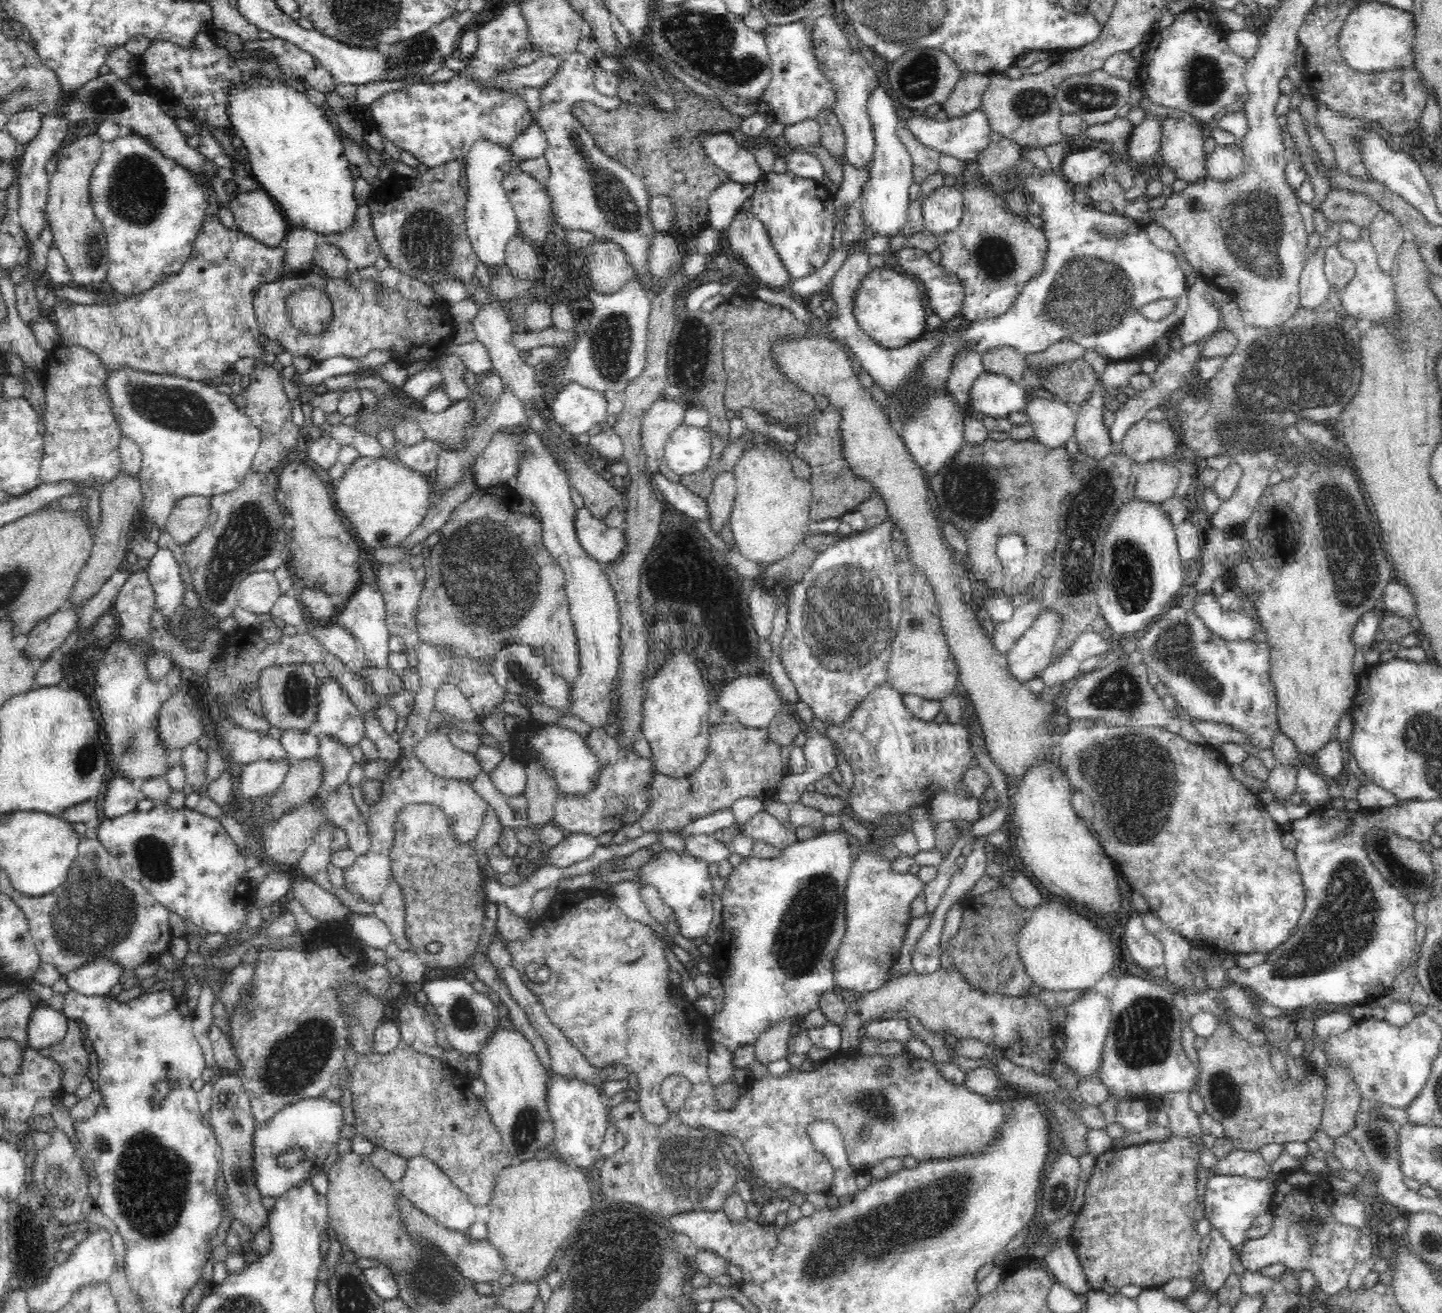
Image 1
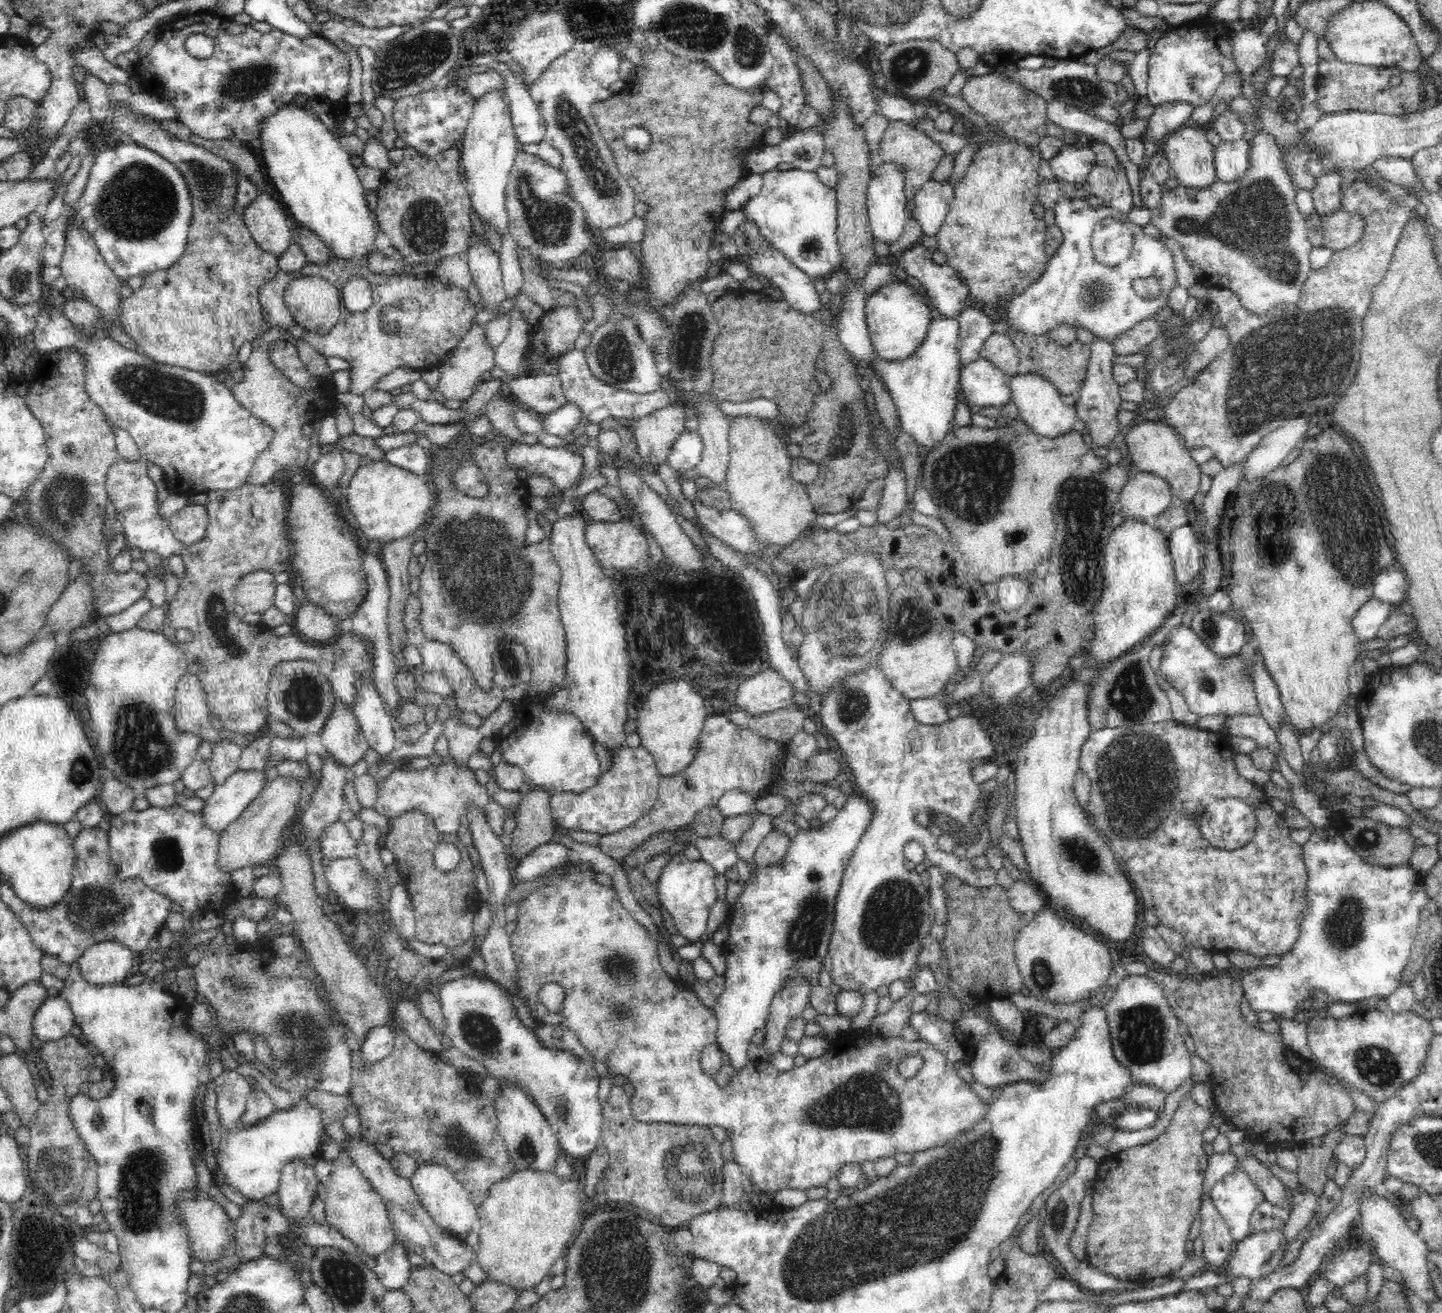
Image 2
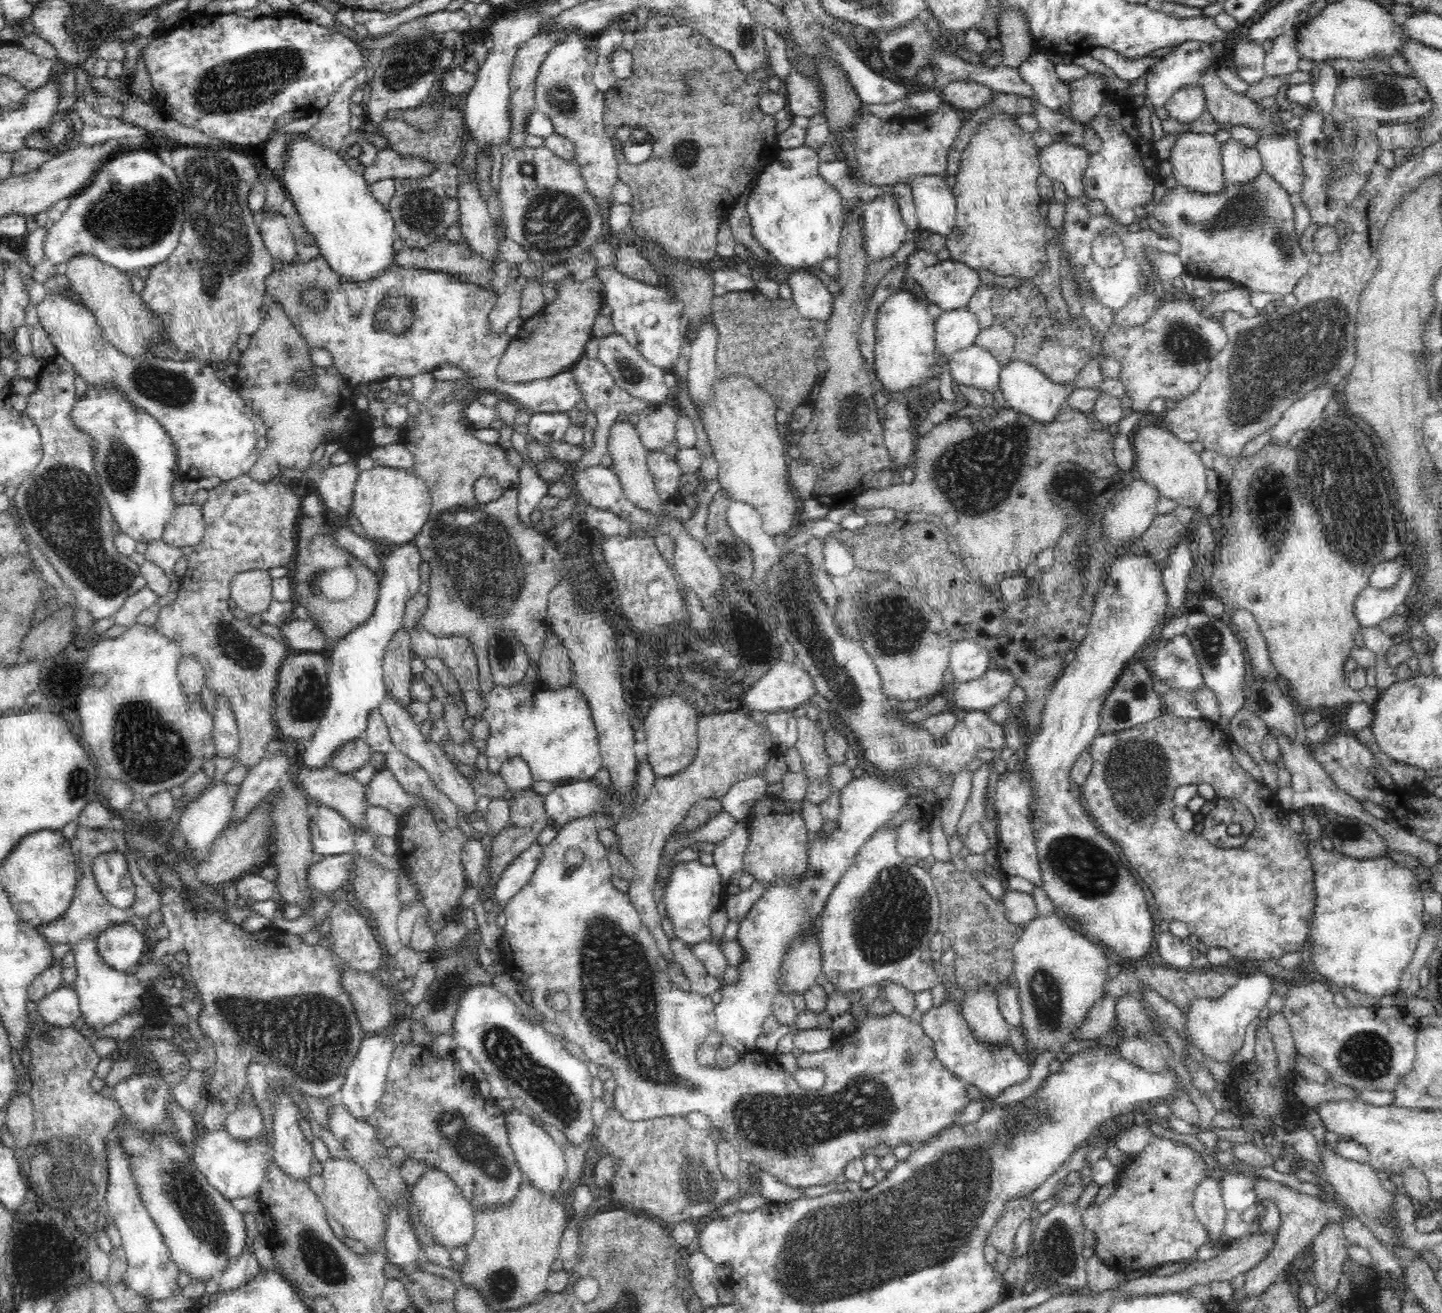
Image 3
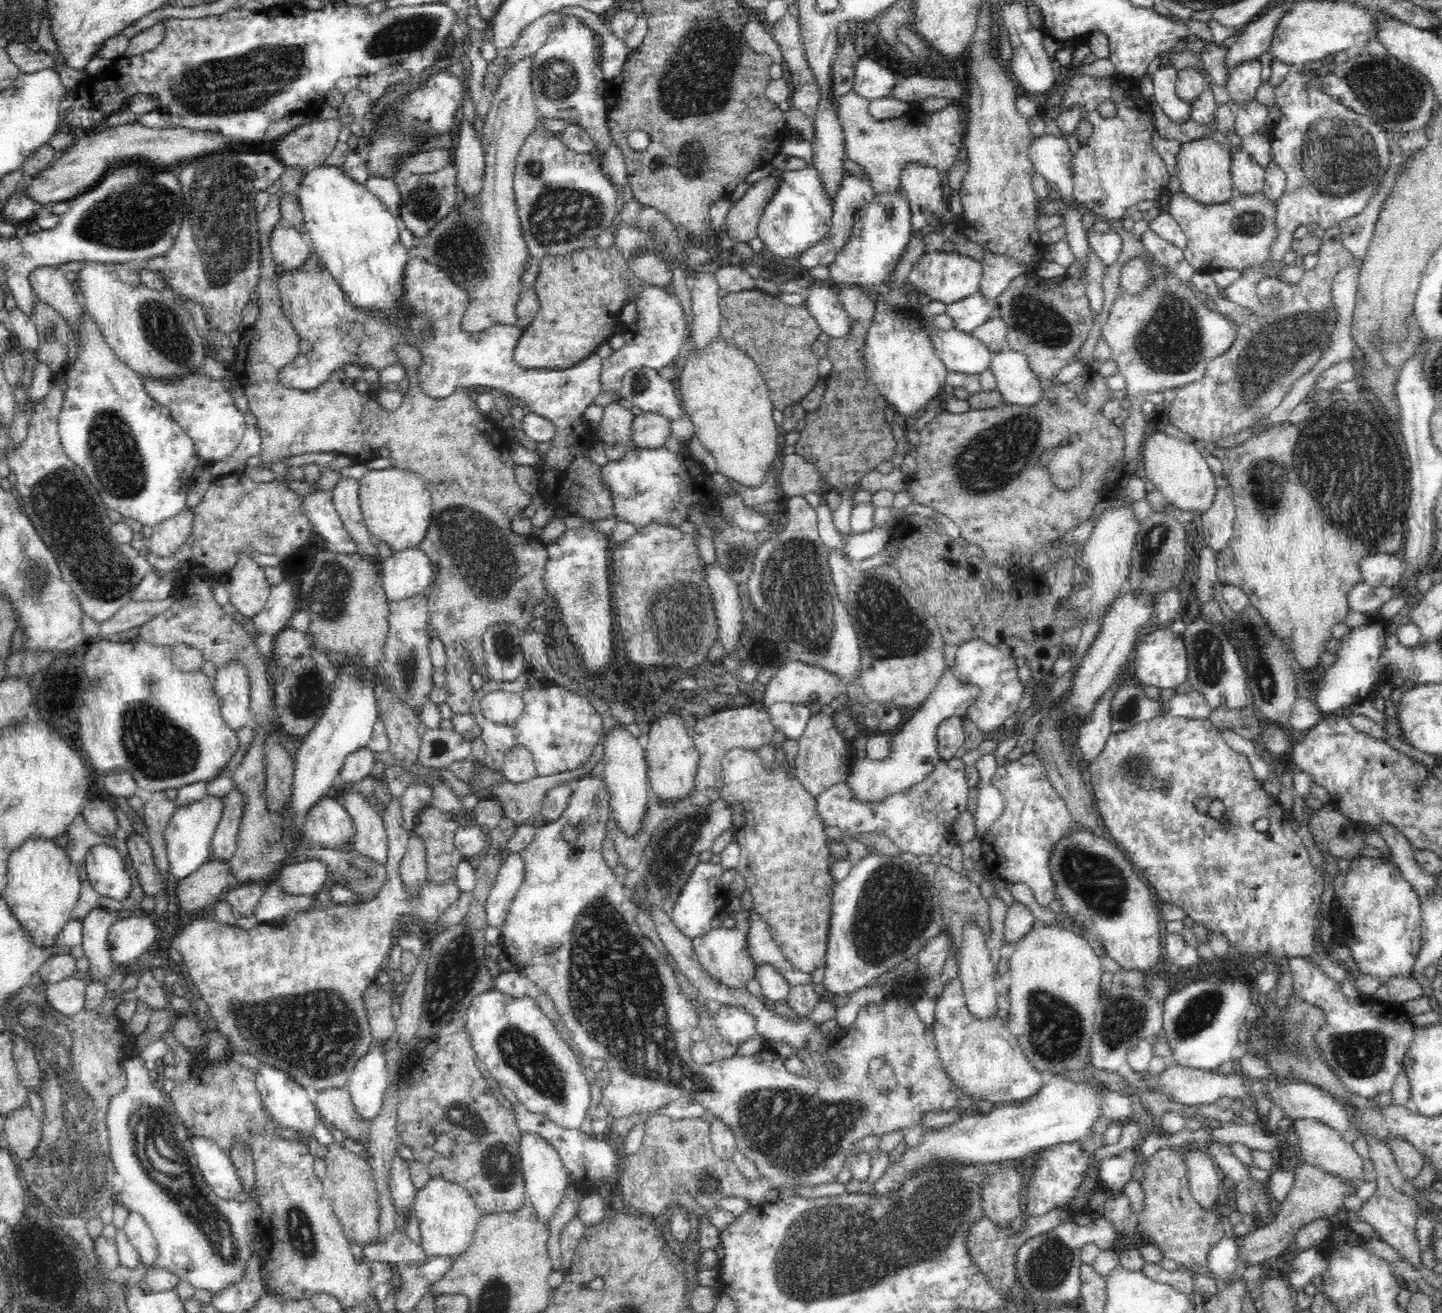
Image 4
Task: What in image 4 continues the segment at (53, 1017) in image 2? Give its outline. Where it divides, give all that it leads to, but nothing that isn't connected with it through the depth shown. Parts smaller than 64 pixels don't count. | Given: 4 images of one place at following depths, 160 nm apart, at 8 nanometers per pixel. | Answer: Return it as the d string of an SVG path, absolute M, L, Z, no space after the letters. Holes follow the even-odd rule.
M67 977L43 988L46 1001L62 1016L72 1016L84 1009L86 980Z

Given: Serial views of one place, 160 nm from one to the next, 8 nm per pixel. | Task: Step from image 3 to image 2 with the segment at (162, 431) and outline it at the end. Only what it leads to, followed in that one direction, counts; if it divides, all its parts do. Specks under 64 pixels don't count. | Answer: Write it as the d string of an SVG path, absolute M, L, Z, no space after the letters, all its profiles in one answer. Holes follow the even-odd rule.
M118 456L114 464L110 464L106 474L106 490L111 505L118 512L117 520L122 523L124 536L128 538L132 548L140 548L142 551L152 550L157 552L163 560L170 560L172 556L178 556L185 547L176 540L174 533L170 530L169 520L160 518L159 506L156 504L156 492L158 488L148 478L146 473L146 462L140 460L136 464L126 462L125 458Z

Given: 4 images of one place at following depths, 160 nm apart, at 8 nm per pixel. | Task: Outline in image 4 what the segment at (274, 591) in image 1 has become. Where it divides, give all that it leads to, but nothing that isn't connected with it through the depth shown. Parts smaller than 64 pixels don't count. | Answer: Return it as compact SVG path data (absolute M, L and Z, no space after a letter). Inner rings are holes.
M241 555L222 581L229 594L229 602L240 614L252 619L264 610L271 584L264 569L252 557Z

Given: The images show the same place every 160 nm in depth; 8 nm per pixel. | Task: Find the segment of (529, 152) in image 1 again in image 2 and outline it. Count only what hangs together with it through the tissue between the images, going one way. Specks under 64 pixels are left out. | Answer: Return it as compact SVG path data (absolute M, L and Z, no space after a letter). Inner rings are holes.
M481 54L472 59L475 65L486 65L491 70L504 75L505 94L510 103L511 121L517 141L524 144L542 142L546 134L546 123L538 110L529 90L522 81L510 71L510 67L499 62L490 54Z

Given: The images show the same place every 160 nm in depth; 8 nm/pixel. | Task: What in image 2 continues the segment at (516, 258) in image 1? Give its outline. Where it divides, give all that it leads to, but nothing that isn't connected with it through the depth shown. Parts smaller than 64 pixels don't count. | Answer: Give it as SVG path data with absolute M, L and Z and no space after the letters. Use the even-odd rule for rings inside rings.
M516 247L517 257L523 274L522 292L530 297L530 300L540 305L542 309L548 311L558 307L558 304L578 304L582 308L582 316L586 316L586 321L593 315L593 308L578 300L569 291L562 292L561 289L553 289L548 285L545 276L538 273L539 262L532 253L526 251L526 247Z

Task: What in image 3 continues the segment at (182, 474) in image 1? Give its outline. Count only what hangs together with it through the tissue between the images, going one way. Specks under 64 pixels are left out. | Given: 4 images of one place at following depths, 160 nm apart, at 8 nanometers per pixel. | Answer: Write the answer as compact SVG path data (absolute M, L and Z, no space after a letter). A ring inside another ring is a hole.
M46 292L41 301L36 304L37 315L42 328L49 334L49 339L56 347L58 354L62 355L90 386L110 385L113 382L126 392L126 397L134 401L138 409L154 417L166 428L166 433L174 438L174 445L178 446L177 465L184 473L185 480L198 480L218 476L221 482L234 480L249 472L259 456L256 444L262 437L267 437L268 427L260 416L257 416L250 407L244 403L237 392L223 384L219 368L195 361L176 361L162 359L156 355L140 355L128 357L108 345L102 338L102 330L91 310L74 296L60 297Z

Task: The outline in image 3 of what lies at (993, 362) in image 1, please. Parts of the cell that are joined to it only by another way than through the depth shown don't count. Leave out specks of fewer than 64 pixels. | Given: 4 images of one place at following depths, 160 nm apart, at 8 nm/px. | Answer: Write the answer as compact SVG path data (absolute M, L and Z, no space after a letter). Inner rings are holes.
M994 324L990 328L982 328L975 338L975 344L991 352L1001 366L1014 360L1014 335L1003 326Z

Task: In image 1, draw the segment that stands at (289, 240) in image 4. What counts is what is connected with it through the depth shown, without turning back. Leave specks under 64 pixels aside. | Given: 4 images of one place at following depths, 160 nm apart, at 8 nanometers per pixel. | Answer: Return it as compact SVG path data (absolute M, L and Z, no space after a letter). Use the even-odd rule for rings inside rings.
M264 188L239 193L228 202L228 208L242 232L267 247L284 245L291 223Z

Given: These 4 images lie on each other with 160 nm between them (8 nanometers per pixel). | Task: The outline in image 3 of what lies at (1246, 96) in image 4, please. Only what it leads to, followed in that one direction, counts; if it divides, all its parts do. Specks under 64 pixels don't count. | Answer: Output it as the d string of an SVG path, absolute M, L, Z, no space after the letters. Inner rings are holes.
M1236 39L1231 41L1231 45L1234 47L1232 52L1234 70L1238 78L1241 78L1249 85L1260 82L1265 77L1265 68L1263 66L1266 50L1264 50L1262 44L1246 39Z

